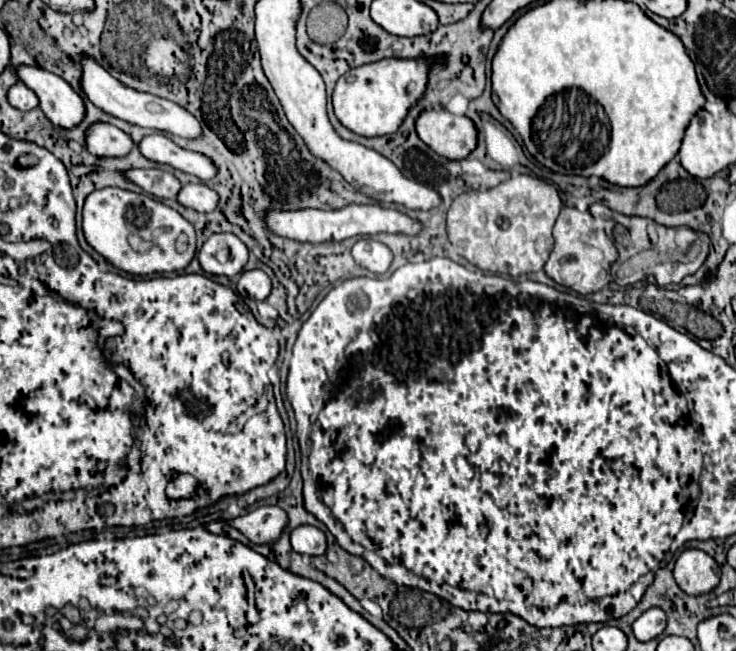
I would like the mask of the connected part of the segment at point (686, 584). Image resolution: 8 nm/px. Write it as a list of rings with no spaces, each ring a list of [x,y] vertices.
[[[684,550],[674,566],[674,578],[682,592],[702,596],[712,592],[720,582],[718,564],[702,550]]]

